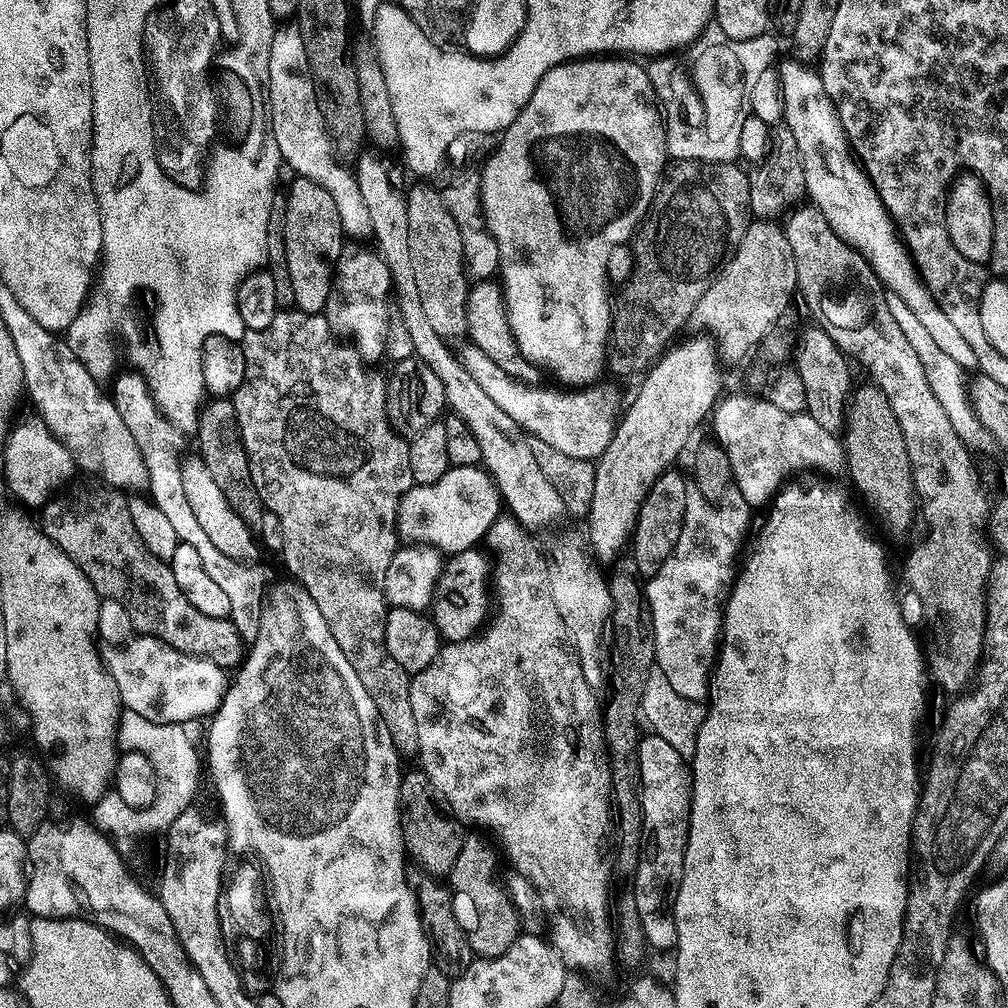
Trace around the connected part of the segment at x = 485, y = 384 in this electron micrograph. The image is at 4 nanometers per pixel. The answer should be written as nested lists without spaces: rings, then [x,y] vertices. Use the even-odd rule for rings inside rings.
[[[464,342],[460,349],[455,349],[454,355],[491,401],[503,413],[508,414],[527,435],[542,438],[542,442],[554,446],[554,450],[562,454],[570,454],[570,458],[593,462],[599,460],[606,446],[610,446],[617,421],[614,416],[612,420],[612,408],[608,405],[607,398],[599,392],[599,387],[554,392],[550,388],[544,388],[545,386],[523,384],[520,380],[510,378],[504,370],[490,362],[490,358],[486,358],[486,354],[478,350],[478,346],[470,342]]]

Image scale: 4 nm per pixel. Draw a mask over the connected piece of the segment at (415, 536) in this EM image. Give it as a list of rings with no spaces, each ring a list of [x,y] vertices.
[[[449,467],[436,482],[417,484],[400,500],[396,530],[401,541],[412,546],[434,548],[441,554],[476,548],[487,537],[490,526],[502,514],[502,499],[496,483],[483,467]]]

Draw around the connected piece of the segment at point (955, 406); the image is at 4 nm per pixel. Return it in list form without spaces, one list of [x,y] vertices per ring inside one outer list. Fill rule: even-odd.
[[[885,291],[884,301],[886,310],[890,310],[890,318],[894,318],[894,322],[898,322],[898,330],[902,330],[902,334],[906,336],[906,342],[910,342],[911,349],[918,356],[918,362],[922,364],[922,370],[926,372],[926,382],[930,382],[930,390],[934,390],[934,398],[938,398],[942,410],[946,410],[946,418],[950,418],[950,426],[954,426],[960,439],[969,446],[975,445],[975,440],[985,439],[984,427],[978,422],[978,418],[968,404],[965,371],[957,362],[954,362],[953,358],[950,358],[933,343],[929,333],[918,322],[914,312],[896,294]]]

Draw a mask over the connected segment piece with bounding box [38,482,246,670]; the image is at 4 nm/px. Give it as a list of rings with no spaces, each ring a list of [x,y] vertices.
[[[103,482],[76,483],[57,491],[43,505],[38,523],[46,535],[90,578],[101,598],[126,606],[139,635],[158,638],[182,654],[202,656],[225,670],[235,669],[246,655],[246,640],[244,644],[231,619],[206,618],[202,610],[190,606],[186,594],[174,582],[171,563],[150,554],[146,542],[138,538],[128,509],[129,497]]]

